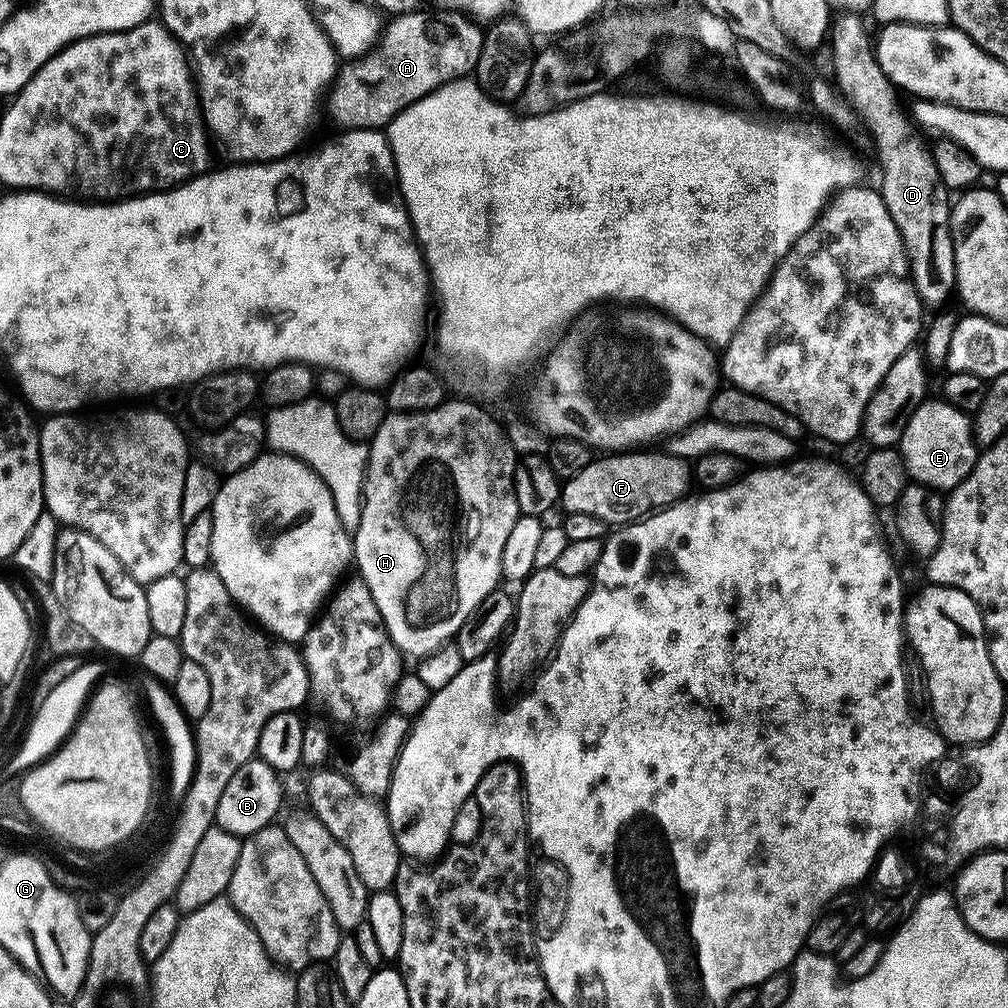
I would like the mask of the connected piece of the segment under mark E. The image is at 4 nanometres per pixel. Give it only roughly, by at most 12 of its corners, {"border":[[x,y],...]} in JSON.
{"border":[[925,399],[898,451],[915,483],[957,488],[976,464],[969,413]]}

